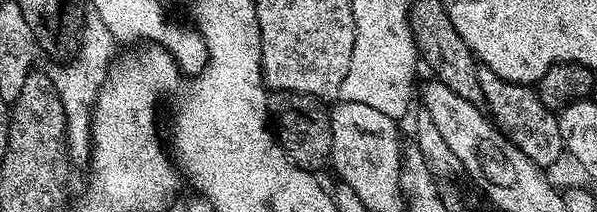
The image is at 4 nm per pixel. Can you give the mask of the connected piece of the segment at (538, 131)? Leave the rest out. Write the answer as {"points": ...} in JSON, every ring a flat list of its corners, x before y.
{"points":[[480,68,479,78,481,79,481,95,483,96,483,105,491,119,507,138,520,149,532,163,539,166,540,169,550,170,550,165,555,165,559,161,559,156,565,153,565,138,561,135,558,116,552,110,541,103,538,92,532,86,518,85,512,81,506,81,493,71,487,68]]}

